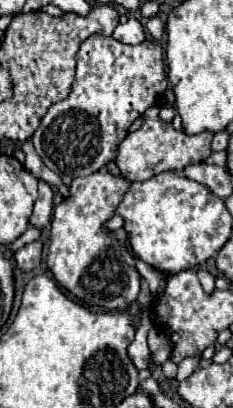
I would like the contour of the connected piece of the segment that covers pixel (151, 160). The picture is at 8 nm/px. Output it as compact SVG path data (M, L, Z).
M153 105L143 113L143 125L137 131L131 131L119 145L115 163L125 179L133 183L147 181L163 171L183 171L187 165L203 163L211 155L211 139L213 139L211 131L199 135L185 135L181 131L175 131L171 123L159 119L159 107Z

